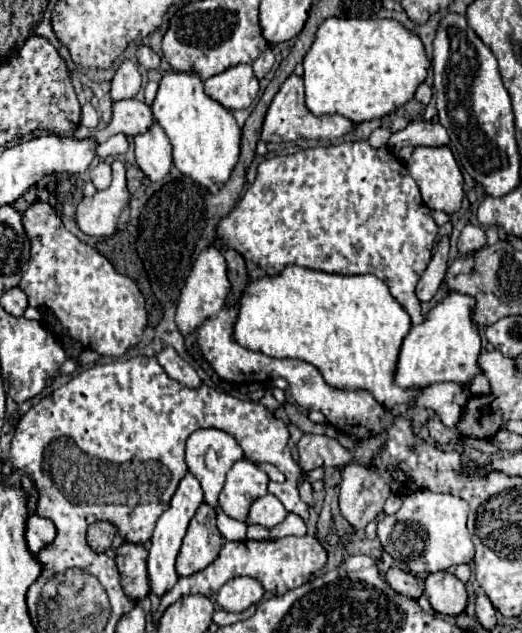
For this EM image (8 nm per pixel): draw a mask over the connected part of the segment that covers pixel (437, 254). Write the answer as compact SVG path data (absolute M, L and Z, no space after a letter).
M442 236L438 240L438 246L434 250L434 256L432 256L426 272L422 274L422 278L416 286L416 294L418 294L420 302L432 300L432 296L436 294L440 282L444 280L446 266L448 266L448 248L450 248L450 236Z

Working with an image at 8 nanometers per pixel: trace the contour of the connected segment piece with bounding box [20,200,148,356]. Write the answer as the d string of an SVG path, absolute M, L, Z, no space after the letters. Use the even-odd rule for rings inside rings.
M36 200L34 204L30 204L30 208L22 216L22 222L32 250L28 270L22 276L24 282L20 282L20 288L24 288L30 306L48 306L74 340L82 342L86 348L96 350L102 356L124 356L130 346L136 346L148 324L148 310L136 282L128 276L118 274L96 248L80 242L72 232L68 232L48 202Z

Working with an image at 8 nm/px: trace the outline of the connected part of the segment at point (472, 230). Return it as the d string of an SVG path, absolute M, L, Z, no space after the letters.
M466 224L466 228L460 232L460 238L458 238L458 252L460 254L470 254L470 252L480 250L484 244L486 244L484 230L480 226Z

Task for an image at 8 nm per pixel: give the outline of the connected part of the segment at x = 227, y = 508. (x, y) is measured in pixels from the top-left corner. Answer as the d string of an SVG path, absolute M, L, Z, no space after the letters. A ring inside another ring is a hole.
M240 460L230 468L226 476L224 490L220 492L220 506L230 518L244 522L250 504L266 494L268 494L266 472L262 472L258 466L246 460Z

